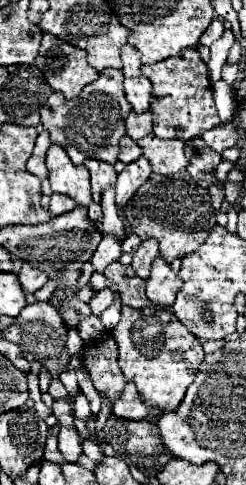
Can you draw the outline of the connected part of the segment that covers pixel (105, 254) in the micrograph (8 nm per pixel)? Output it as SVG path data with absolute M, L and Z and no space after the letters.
M112 235L108 237L102 237L98 249L94 251L94 255L90 257L90 263L94 267L94 271L102 273L106 269L106 265L110 265L112 261L118 261L122 255L122 249L120 249L120 241Z

